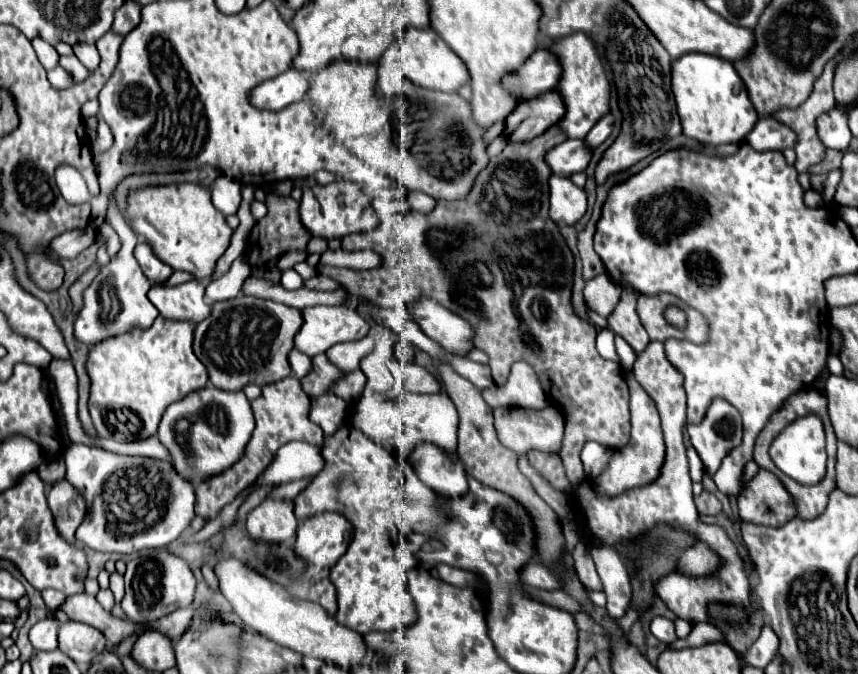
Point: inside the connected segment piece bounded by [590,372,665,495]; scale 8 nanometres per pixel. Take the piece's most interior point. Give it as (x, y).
(637, 464)

